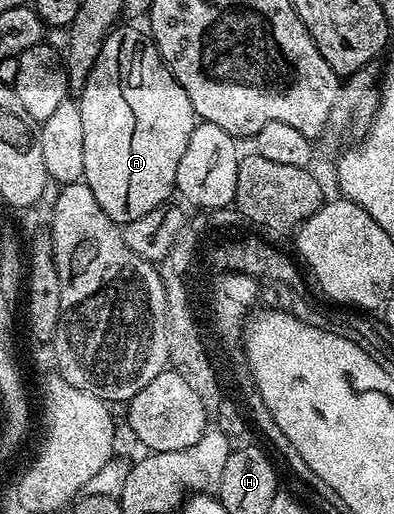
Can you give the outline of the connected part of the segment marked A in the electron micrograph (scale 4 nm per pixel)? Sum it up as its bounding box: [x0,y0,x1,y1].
[77,25,196,225]

